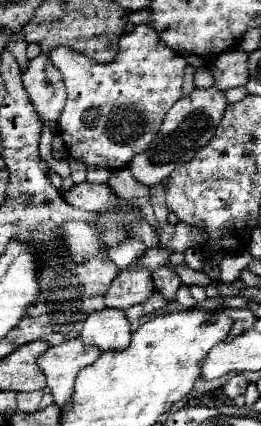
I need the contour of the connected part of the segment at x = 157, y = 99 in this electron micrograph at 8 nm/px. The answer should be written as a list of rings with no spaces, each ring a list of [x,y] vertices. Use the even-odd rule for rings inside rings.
[[[146,23],[122,35],[118,47],[116,59],[108,65],[94,63],[68,47],[56,47],[48,53],[52,65],[62,73],[68,91],[60,117],[60,137],[70,157],[106,169],[122,169],[134,155],[146,151],[164,115],[182,97],[182,75],[188,65]]]

